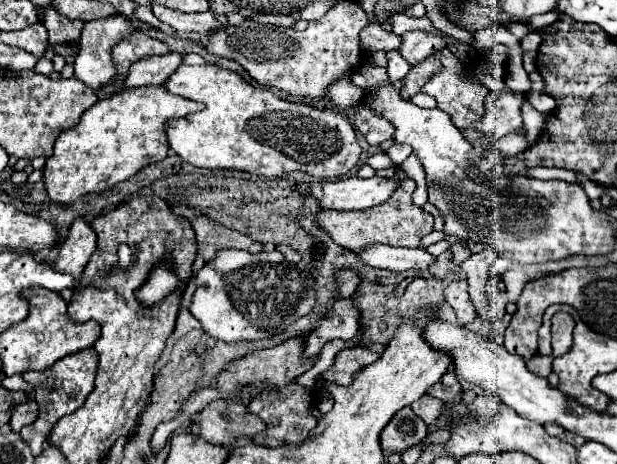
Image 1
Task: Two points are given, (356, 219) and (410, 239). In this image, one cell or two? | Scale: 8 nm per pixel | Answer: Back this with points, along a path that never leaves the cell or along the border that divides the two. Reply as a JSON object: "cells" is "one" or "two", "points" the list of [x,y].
{"cells":"one","points":[[382,234]]}

